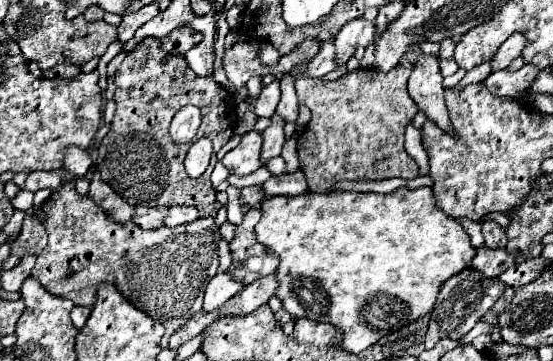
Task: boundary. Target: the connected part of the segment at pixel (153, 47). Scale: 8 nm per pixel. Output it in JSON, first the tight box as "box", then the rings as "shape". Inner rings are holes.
{"box":[97,37,235,211],"shape":[[[147,37],[137,45],[119,65],[113,75],[115,81],[115,119],[111,131],[99,145],[97,169],[101,179],[127,203],[145,207],[173,207],[193,205],[199,211],[215,203],[215,189],[209,181],[209,171],[191,179],[185,175],[183,159],[187,145],[177,145],[169,139],[167,121],[183,105],[197,105],[201,109],[203,135],[209,139],[229,139],[235,129],[235,109],[231,93],[217,85],[213,77],[199,77],[187,69],[181,55],[167,55],[159,39]]]}

